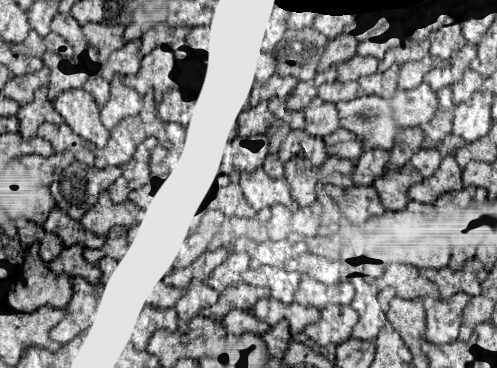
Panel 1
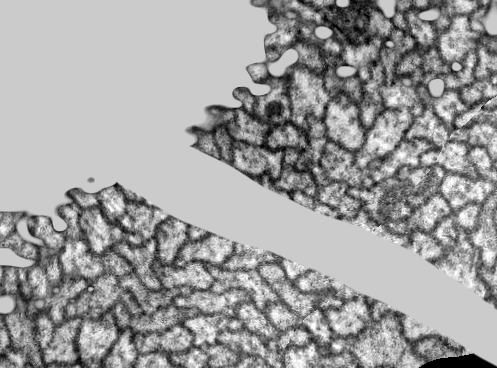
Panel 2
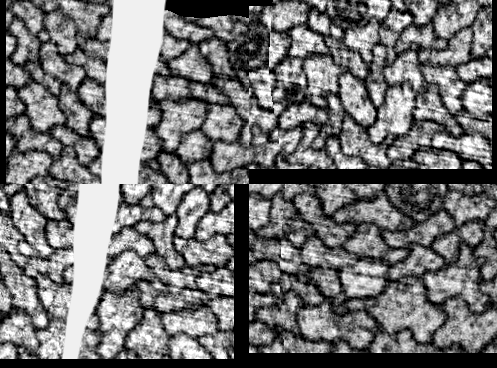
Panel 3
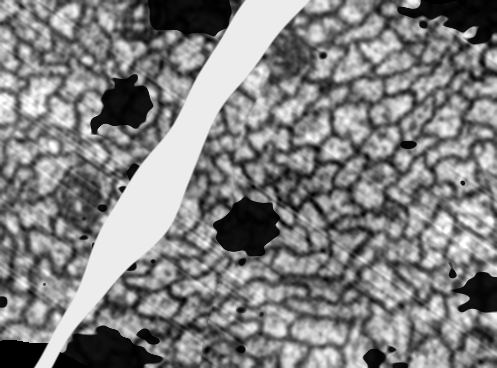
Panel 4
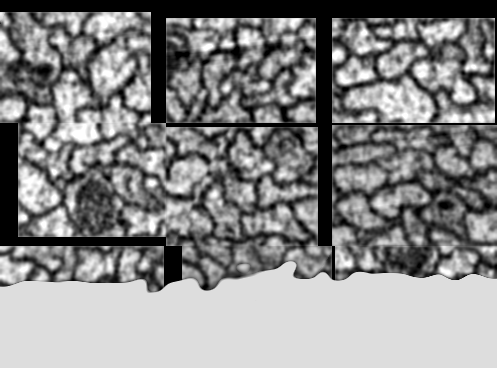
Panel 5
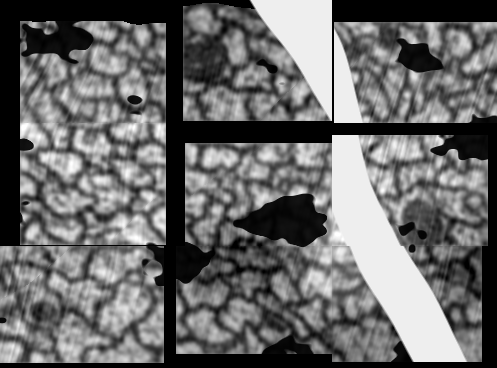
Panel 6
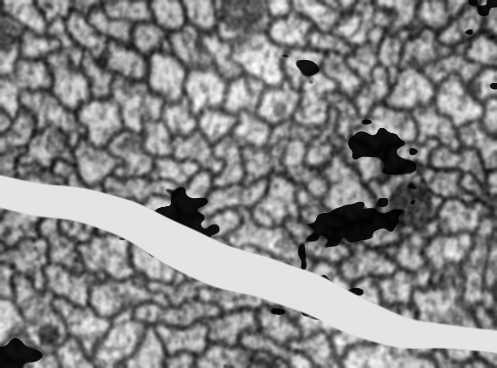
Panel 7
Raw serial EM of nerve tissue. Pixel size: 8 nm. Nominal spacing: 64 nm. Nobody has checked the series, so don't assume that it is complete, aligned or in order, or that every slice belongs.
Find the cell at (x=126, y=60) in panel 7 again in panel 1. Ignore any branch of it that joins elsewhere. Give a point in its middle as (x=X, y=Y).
(x=413, y=107)

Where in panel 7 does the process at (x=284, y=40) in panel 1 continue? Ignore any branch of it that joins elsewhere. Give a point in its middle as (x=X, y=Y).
(x=241, y=10)

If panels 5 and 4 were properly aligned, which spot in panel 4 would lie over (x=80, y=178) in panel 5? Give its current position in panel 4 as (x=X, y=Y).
(x=93, y=171)

